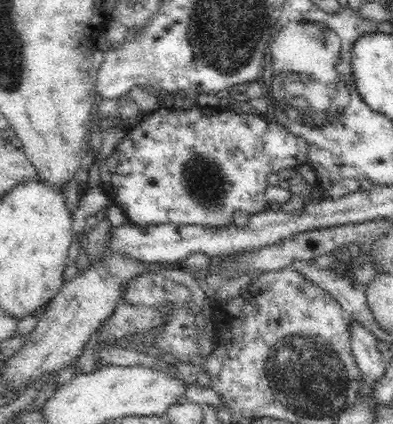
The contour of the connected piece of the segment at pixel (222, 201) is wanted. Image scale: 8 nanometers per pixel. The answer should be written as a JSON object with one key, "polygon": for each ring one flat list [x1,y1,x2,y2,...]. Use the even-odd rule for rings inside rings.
{"polygon":[[195,106,194,109,185,110,169,110,167,108,158,108,155,112,143,115,142,121,135,127,132,127,127,132,113,153,104,159,98,170,101,177,101,190,105,191,105,195,109,197,125,214,129,222,135,225,200,225,207,228,225,227,231,224,231,215,235,211,243,211,250,216,268,209,265,201,265,189,267,189,268,175,278,174,282,169,294,168,296,165,308,162,308,146,307,143,299,138,294,133,289,132,283,125,278,123,267,123,265,119,260,119,256,112,247,110,243,114,235,114,228,110,223,110,220,107,211,106]]}

